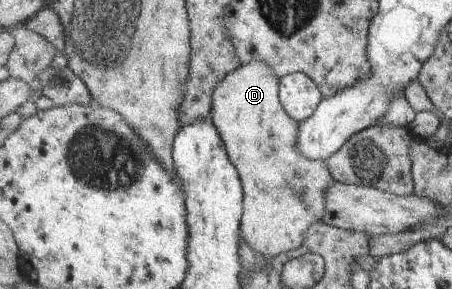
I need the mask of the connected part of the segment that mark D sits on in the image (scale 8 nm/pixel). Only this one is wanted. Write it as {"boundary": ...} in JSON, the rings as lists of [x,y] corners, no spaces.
{"boundary":[[[263,61],[241,66],[222,78],[213,97],[210,119],[225,141],[232,163],[237,167],[244,187],[245,199],[241,221],[243,239],[264,256],[277,256],[304,245],[310,226],[322,220],[327,210],[326,192],[336,183],[327,160],[315,160],[298,151],[301,122],[286,111],[281,102],[281,78]]]}

